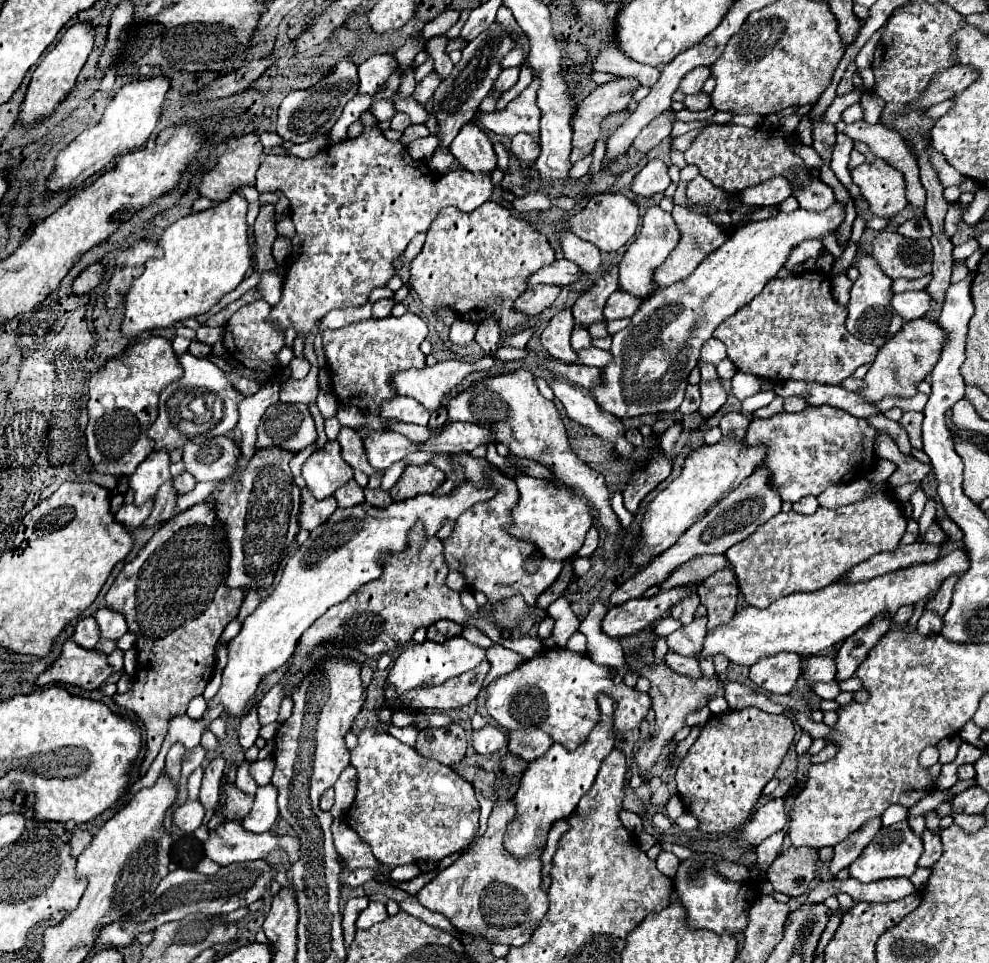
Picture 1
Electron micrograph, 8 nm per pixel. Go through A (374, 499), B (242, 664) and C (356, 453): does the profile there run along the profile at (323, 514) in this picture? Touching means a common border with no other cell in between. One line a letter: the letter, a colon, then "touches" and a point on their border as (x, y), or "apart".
A: apart
B: touches (324, 521)
C: apart

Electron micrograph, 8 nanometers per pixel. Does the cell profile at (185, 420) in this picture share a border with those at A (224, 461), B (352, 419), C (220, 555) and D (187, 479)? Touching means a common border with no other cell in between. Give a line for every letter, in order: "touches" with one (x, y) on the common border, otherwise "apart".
A: touches (207, 439)
B: apart
C: apart
D: apart

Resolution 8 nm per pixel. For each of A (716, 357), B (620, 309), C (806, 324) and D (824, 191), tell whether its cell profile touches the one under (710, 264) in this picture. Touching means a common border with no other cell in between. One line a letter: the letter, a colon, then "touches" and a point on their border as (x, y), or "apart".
A: touches (701, 348)
B: touches (638, 309)
C: touches (742, 305)
D: touches (816, 210)

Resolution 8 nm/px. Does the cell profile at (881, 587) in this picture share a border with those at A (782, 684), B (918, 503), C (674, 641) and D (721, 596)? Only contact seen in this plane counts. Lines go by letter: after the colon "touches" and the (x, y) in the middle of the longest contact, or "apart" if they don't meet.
A: touches (774, 655)
B: apart
C: touches (702, 644)
D: touches (724, 623)

